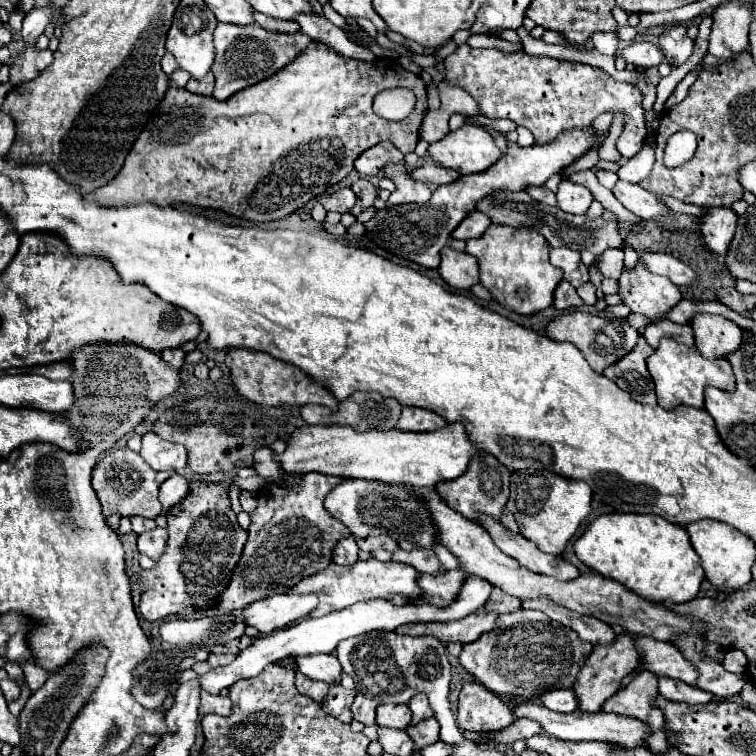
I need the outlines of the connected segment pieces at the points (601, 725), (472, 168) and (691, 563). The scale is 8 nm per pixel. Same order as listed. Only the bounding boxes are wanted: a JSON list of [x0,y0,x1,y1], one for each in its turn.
[[512,702,648,748],[428,124,502,174],[574,512,704,604]]

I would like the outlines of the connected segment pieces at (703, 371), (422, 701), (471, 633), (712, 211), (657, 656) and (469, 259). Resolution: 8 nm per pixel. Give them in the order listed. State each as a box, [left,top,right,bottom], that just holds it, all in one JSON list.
[[648,338,736,410],[408,694,434,722],[394,612,496,642],[700,206,738,256],[634,636,696,684],[438,246,480,290]]

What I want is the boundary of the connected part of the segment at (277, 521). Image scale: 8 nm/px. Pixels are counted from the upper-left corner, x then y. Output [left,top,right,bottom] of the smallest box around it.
[184,474,350,620]

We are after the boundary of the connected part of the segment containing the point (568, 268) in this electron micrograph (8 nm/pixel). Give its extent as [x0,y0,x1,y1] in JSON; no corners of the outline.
[550,248,588,288]

